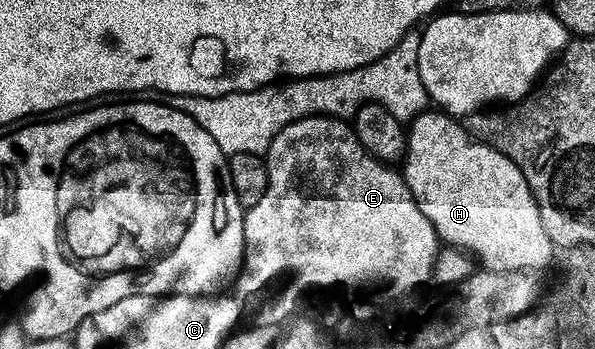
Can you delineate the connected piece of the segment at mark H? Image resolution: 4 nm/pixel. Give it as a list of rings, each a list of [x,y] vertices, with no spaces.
[[[429,108],[406,126],[406,149],[402,155],[404,182],[410,188],[422,216],[430,220],[441,243],[459,246],[473,255],[481,267],[490,270],[540,269],[552,258],[554,247],[542,228],[540,209],[518,168],[502,152],[473,140],[455,117]]]

